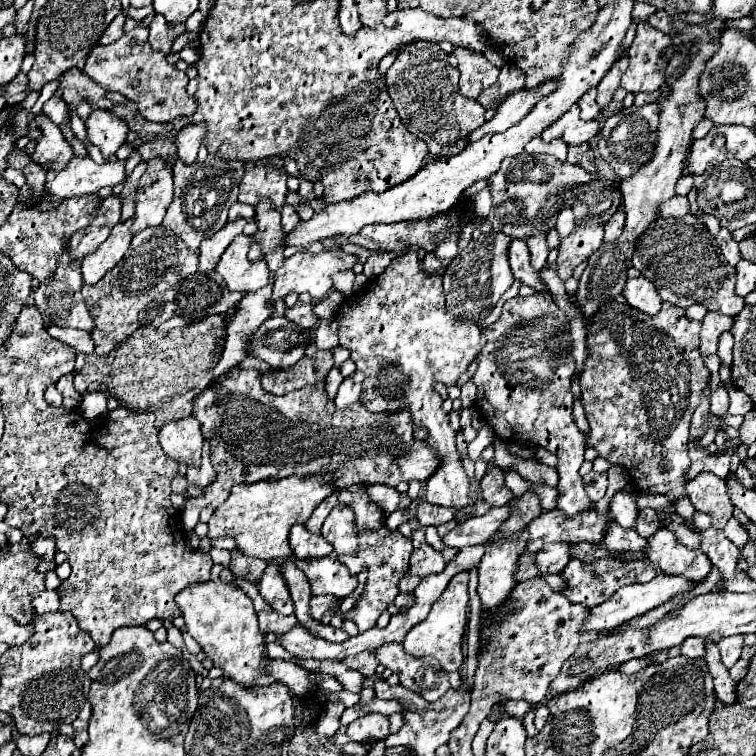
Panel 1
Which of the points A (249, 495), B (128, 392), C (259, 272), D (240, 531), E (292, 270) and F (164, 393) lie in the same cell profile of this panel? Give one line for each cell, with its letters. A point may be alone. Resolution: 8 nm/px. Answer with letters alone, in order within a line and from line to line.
A D
B F
C
E

